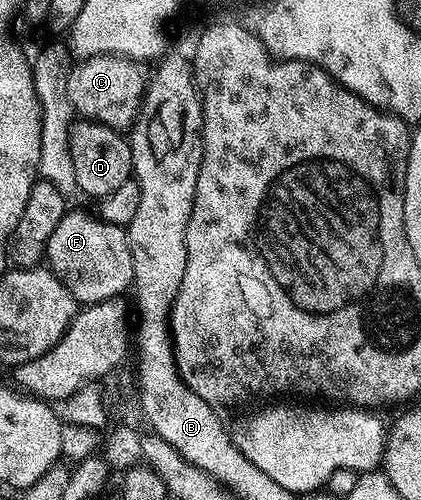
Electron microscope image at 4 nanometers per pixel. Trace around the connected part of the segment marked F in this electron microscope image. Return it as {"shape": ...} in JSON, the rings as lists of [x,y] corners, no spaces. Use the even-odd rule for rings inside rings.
{"shape":[[[68,209],[67,214],[53,228],[53,236],[47,241],[46,265],[69,288],[77,302],[90,304],[117,298],[132,289],[133,256],[129,248],[126,229],[94,213]]]}

